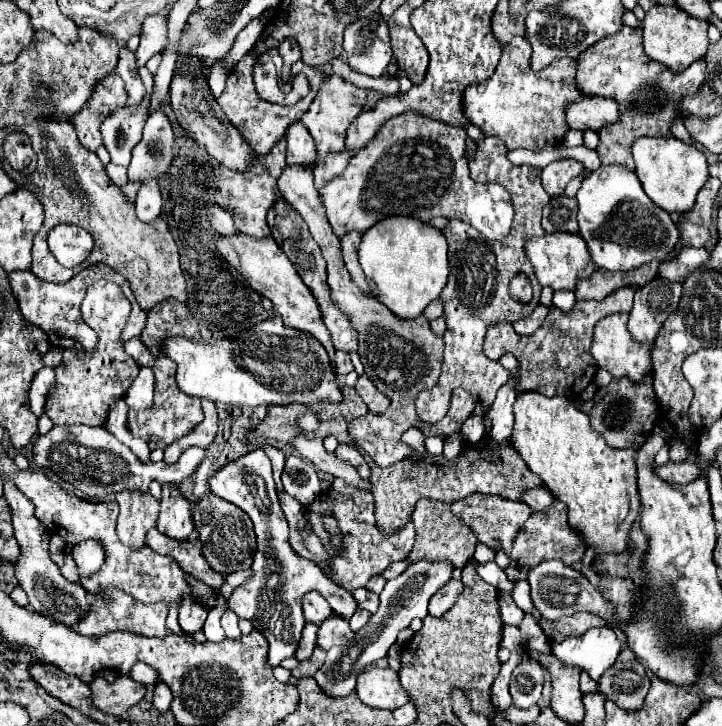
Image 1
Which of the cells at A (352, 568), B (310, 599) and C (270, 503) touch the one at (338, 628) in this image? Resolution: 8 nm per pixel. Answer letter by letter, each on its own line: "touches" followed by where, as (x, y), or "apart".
A: apart
B: touches (325, 619)
C: touches (340, 615)

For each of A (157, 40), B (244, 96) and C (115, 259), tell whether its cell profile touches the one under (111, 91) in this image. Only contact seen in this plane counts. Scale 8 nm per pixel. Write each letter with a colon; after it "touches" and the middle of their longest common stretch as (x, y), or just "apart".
A: apart
B: apart
C: touches (79, 138)

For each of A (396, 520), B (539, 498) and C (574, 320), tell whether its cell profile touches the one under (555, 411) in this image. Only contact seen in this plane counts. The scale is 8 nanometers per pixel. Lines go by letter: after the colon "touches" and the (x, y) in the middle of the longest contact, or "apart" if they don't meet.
A: touches (527, 465)
B: touches (551, 492)
C: touches (547, 395)

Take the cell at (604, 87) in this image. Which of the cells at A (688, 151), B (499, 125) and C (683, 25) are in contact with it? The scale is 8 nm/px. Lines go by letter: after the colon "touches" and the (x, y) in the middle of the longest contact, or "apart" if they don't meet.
A: touches (638, 139)
B: touches (576, 78)
C: touches (660, 61)

